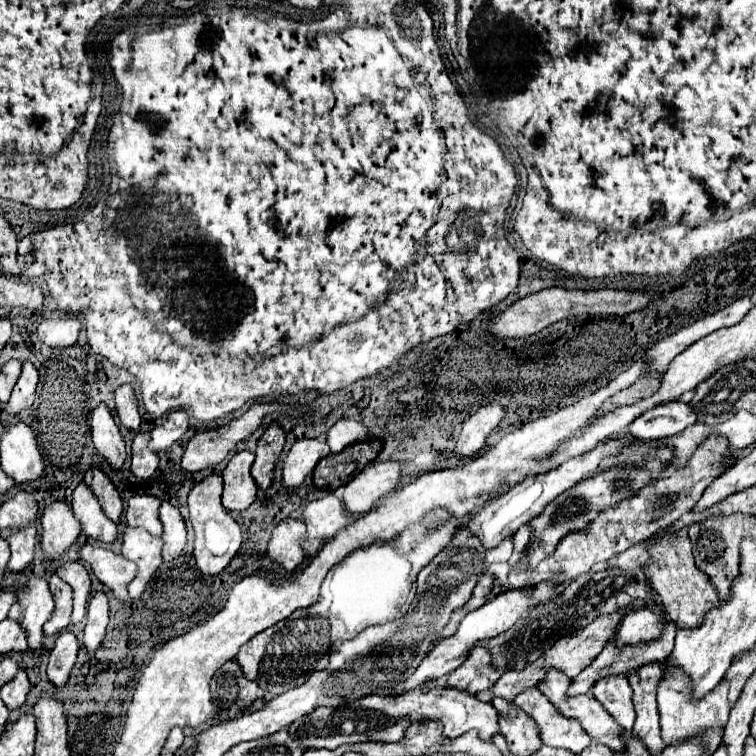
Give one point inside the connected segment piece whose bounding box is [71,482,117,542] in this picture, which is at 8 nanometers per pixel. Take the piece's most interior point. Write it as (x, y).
(94, 523)

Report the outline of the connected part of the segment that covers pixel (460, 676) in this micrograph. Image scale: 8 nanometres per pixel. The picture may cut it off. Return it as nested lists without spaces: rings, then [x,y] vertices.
[[[477,644],[469,652],[469,658],[449,676],[447,686],[477,694],[491,688],[501,678],[501,674],[505,674],[505,670],[493,666],[491,650],[487,650],[483,644]]]

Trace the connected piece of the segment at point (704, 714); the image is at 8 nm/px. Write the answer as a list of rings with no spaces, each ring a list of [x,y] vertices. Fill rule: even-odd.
[[[663,662],[663,676],[657,684],[657,704],[659,704],[659,714],[661,714],[661,734],[665,744],[675,744],[681,742],[689,736],[699,736],[705,746],[707,754],[713,754],[717,746],[721,744],[723,736],[723,726],[727,724],[729,718],[729,700],[727,700],[727,682],[719,682],[707,696],[701,700],[693,698],[693,682],[691,678],[679,668],[679,666],[669,666]]]

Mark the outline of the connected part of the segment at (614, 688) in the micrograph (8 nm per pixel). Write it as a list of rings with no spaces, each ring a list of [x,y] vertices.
[[[605,676],[593,684],[593,696],[605,706],[605,710],[617,720],[617,724],[631,732],[635,722],[635,708],[631,702],[631,686],[627,676]]]

